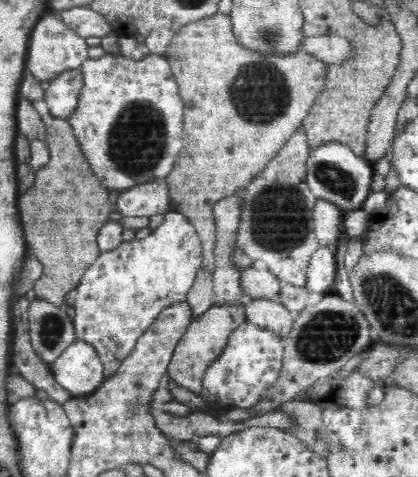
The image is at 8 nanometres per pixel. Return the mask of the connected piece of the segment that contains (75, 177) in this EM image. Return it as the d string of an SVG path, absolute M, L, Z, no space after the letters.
M44 99L34 102L33 105L45 124L45 141L49 146L50 158L46 166L35 171L35 182L26 194L20 196L18 210L20 210L20 220L26 236L25 257L35 257L43 267L43 274L33 287L35 298L63 307L66 294L80 285L85 271L100 256L97 236L102 226L109 221L108 216L115 207L110 203L109 191L101 188L100 181L94 176L88 161L85 160L80 143L73 135L71 124L67 119L52 116Z

